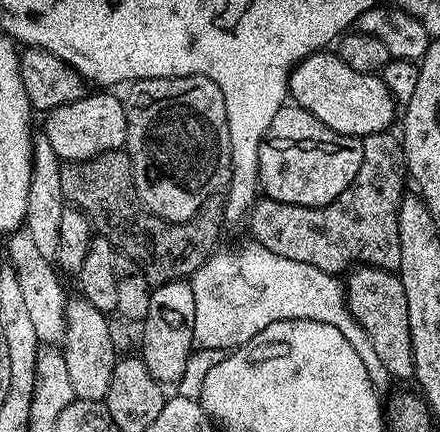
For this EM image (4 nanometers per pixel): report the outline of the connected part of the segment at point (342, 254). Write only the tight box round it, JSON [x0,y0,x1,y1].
[245,133,409,275]

